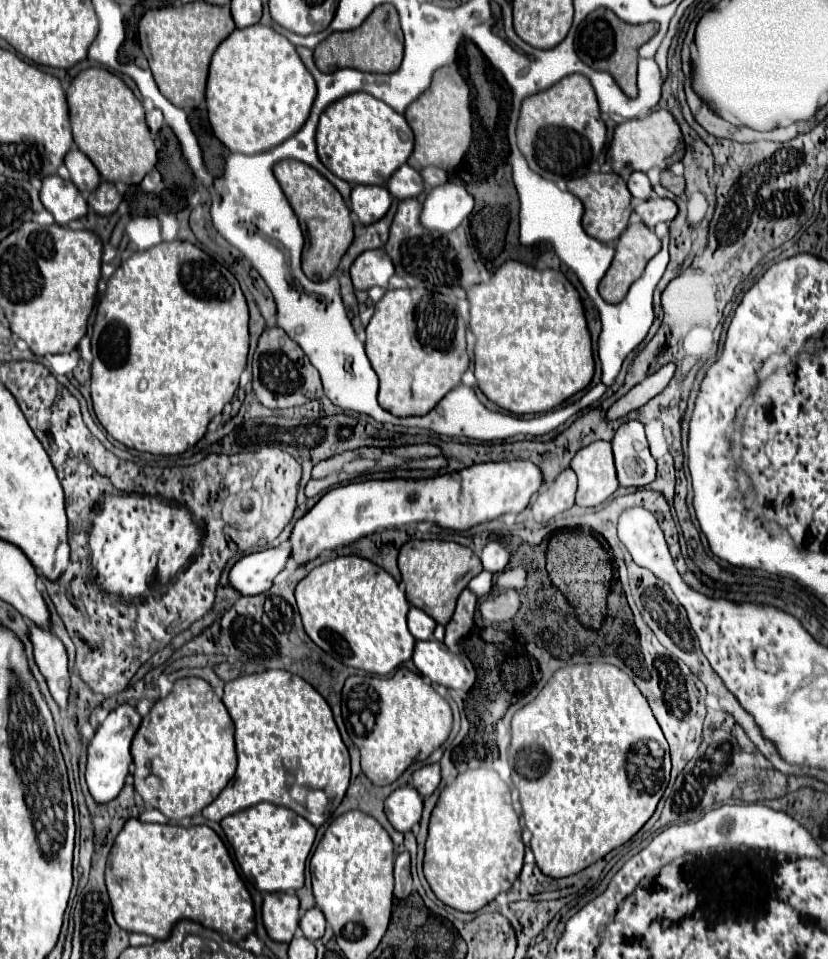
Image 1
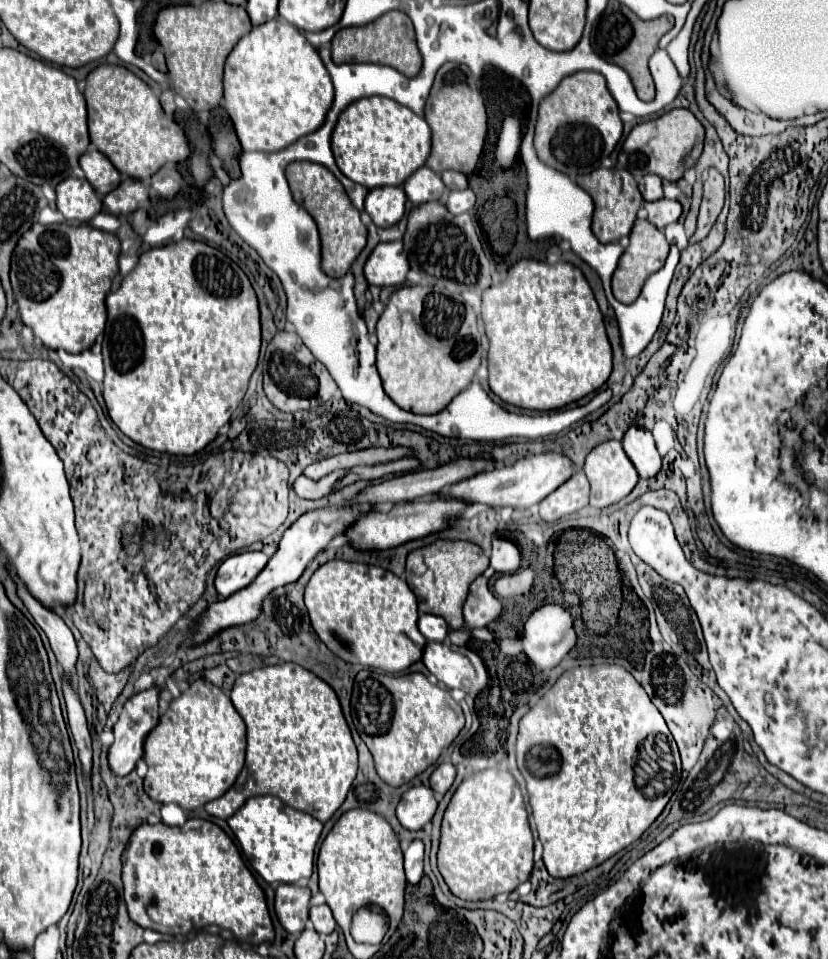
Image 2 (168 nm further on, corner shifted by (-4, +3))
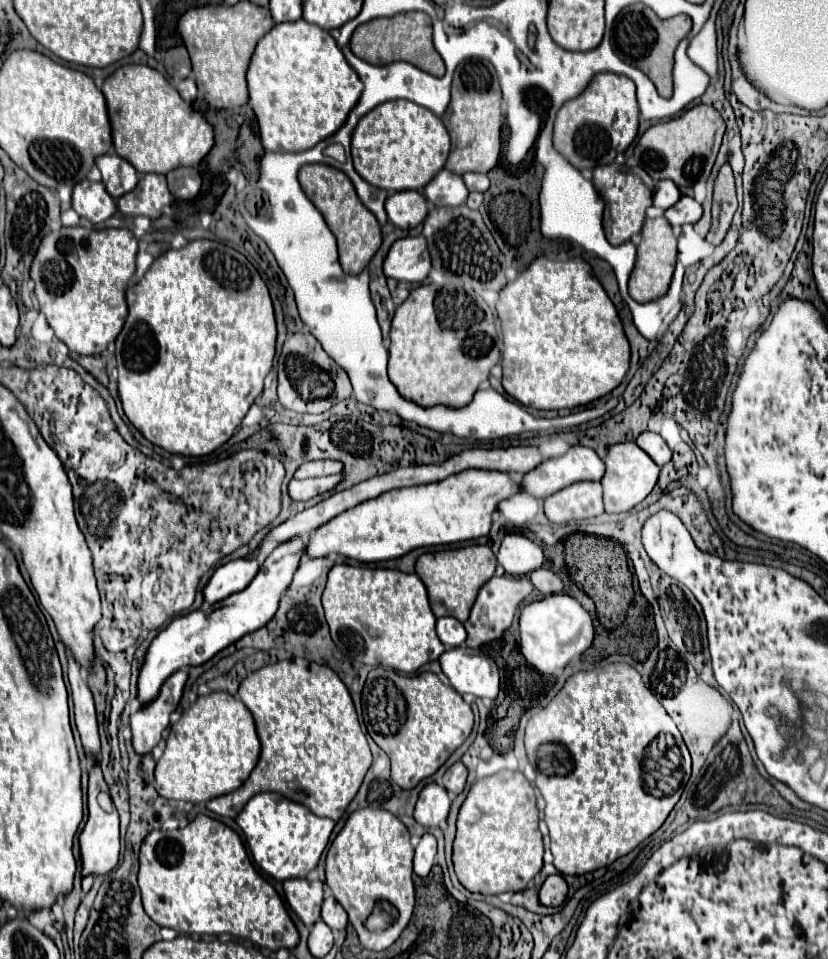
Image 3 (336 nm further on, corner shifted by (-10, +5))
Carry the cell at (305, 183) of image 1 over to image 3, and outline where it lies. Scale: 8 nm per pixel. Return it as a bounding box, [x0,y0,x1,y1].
[299,164,381,274]

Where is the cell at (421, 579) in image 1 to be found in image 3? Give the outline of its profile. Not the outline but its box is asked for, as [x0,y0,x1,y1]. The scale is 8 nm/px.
[415,544,497,622]

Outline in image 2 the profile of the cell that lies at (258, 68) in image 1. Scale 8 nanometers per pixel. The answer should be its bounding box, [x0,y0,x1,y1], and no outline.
[225,20,333,152]

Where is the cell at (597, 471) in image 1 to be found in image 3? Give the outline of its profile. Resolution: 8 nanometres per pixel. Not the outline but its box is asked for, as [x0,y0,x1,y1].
[601,442,661,512]

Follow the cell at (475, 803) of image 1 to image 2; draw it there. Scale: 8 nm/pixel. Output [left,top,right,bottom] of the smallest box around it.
[437,768,533,900]

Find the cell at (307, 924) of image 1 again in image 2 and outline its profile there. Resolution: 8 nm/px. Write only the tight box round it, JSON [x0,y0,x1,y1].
[311,904,337,936]

